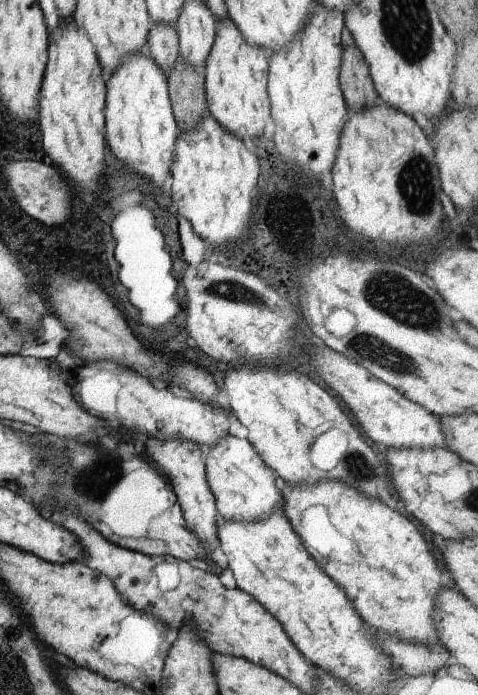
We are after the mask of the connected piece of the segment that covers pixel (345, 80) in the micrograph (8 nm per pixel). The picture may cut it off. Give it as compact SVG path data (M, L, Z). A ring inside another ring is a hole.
M356 44L343 47L339 84L350 109L365 109L380 101L367 62Z

